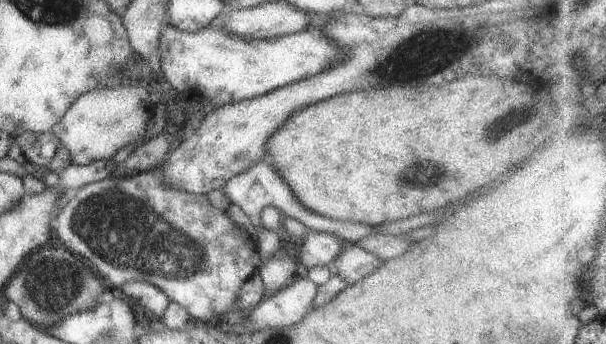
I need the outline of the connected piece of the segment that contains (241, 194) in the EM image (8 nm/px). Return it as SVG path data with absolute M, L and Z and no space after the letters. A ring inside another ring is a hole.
M258 161L252 163L246 170L229 178L221 188L230 203L240 207L240 210L251 220L254 227L262 227L259 221L259 212L263 206L274 206L280 216L290 217L303 224L309 231L333 234L334 236L352 244L359 238L370 234L372 227L364 223L354 221L339 221L331 219L321 214L309 211L304 205L296 200L290 187L284 182L284 179L272 168L268 161Z

